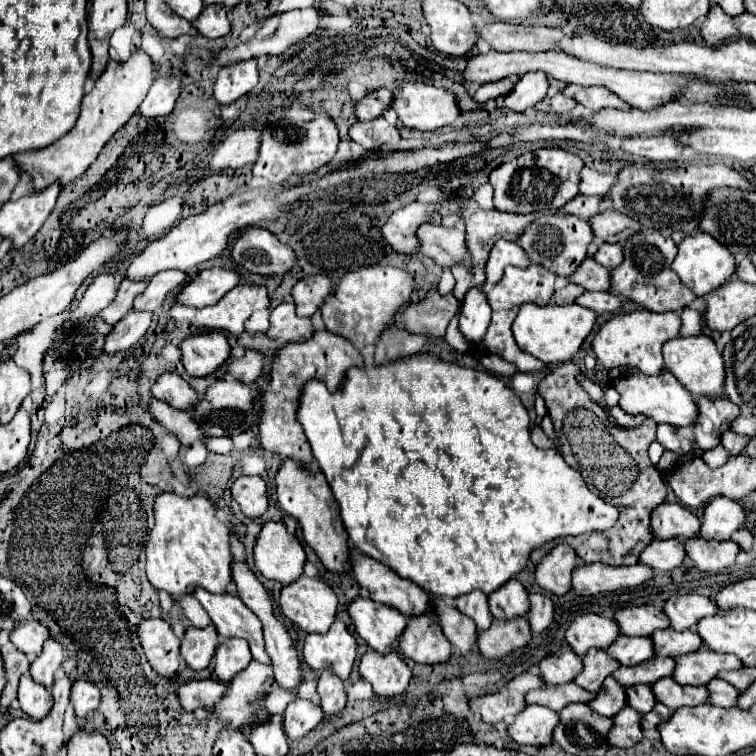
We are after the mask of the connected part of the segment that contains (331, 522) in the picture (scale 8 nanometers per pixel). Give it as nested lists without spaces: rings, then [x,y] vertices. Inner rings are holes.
[[[283,459],[275,477],[277,483],[277,501],[279,507],[295,517],[301,525],[305,543],[321,557],[323,565],[331,571],[343,573],[349,571],[349,549],[347,549],[347,531],[339,517],[339,505],[335,503],[331,489],[321,471],[311,471],[293,459]]]

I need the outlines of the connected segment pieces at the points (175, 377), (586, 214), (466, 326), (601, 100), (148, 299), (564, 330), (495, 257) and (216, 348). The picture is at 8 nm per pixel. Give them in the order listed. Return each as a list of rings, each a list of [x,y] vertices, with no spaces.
[[[171,371],[161,373],[153,381],[151,393],[161,401],[169,403],[173,409],[187,409],[197,401],[197,393],[191,389],[191,385],[179,373]]]
[[[577,195],[575,199],[571,199],[561,209],[561,213],[571,213],[571,215],[577,215],[581,219],[589,219],[589,217],[601,213],[603,207],[605,207],[603,197],[581,197],[581,195]]]
[[[485,285],[483,289],[475,289],[475,287],[469,289],[459,313],[461,333],[469,343],[477,343],[485,335],[489,321],[491,321],[491,305],[485,293]]]
[[[599,87],[579,89],[573,97],[591,113],[597,113],[599,109],[631,109],[625,101],[619,101],[615,93],[607,93],[607,89],[599,89]]]
[[[161,271],[157,275],[153,275],[147,281],[147,289],[135,297],[133,301],[133,311],[157,311],[161,309],[163,301],[175,293],[183,283],[187,281],[187,273],[185,271]]]
[[[523,303],[513,323],[513,335],[521,351],[527,351],[549,365],[549,363],[569,361],[579,351],[583,339],[589,335],[593,325],[595,325],[595,311],[581,307],[577,303],[571,305],[549,303],[543,307],[537,307],[533,303]]]
[[[499,239],[495,241],[489,259],[487,259],[487,285],[495,285],[501,277],[503,277],[503,269],[507,265],[517,265],[517,267],[527,267],[531,261],[525,259],[523,249],[519,249],[519,245],[515,241],[507,241],[507,239]]]
[[[219,331],[191,333],[181,343],[181,363],[189,375],[201,377],[213,373],[229,359],[229,343]]]

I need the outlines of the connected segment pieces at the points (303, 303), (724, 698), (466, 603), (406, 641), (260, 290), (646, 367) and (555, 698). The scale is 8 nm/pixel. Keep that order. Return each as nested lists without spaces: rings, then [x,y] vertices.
[[[307,275],[297,281],[291,289],[291,297],[295,299],[299,317],[311,317],[331,291],[333,283],[329,277],[323,275]]]
[[[715,677],[715,681],[709,681],[705,687],[709,691],[709,703],[715,703],[719,707],[733,707],[735,705],[739,691],[735,687],[731,687],[727,681]]]
[[[467,593],[467,597],[457,597],[455,599],[457,609],[461,613],[465,613],[467,617],[471,617],[477,623],[477,629],[483,631],[491,625],[493,615],[489,613],[489,605],[487,605],[487,595],[485,593]]]
[[[429,615],[409,617],[407,629],[399,637],[399,651],[415,663],[445,663],[451,643],[441,633],[439,623]]]
[[[241,283],[221,297],[213,307],[203,307],[197,311],[193,325],[201,329],[229,331],[231,335],[241,335],[243,323],[259,309],[269,309],[269,293],[265,285]]]
[[[635,309],[635,311],[625,311],[625,313],[613,313],[595,333],[593,351],[607,369],[629,365],[629,367],[637,367],[639,371],[647,375],[655,375],[663,369],[661,345],[667,339],[677,337],[679,327],[681,327],[681,317],[677,311],[651,313],[645,309]]]
[[[573,681],[567,685],[543,685],[543,689],[533,689],[525,695],[527,703],[539,703],[553,711],[561,711],[569,703],[587,703],[593,699],[593,693],[587,693]]]

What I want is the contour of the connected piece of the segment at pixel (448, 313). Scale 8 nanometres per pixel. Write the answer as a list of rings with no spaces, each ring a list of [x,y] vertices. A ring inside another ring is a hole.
[[[431,287],[419,303],[409,303],[401,313],[401,321],[409,333],[441,337],[447,321],[459,311],[460,302],[453,293],[441,295],[437,287]]]

